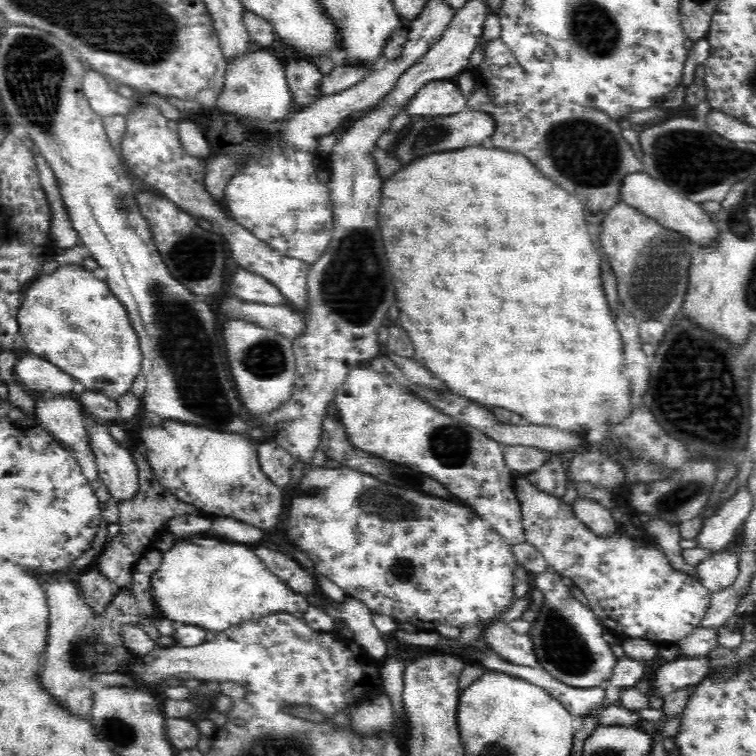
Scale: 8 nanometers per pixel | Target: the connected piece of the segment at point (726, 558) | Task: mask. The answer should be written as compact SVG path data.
M734 551L704 559L696 565L699 581L711 592L720 592L733 586L739 575L738 557Z

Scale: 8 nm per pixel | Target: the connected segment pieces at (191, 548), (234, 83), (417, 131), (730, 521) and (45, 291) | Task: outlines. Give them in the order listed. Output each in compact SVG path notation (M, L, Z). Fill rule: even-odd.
M212 538L185 540L163 553L158 570L150 578L153 604L160 618L198 627L212 636L275 612L288 612L298 619L306 614L306 597L288 590L248 546L222 544Z
M254 48L241 62L229 64L225 87L218 93L216 107L219 113L266 122L287 119L296 109L282 63L268 50L260 48Z
M474 108L462 109L450 115L423 115L415 118L415 123L410 132L397 142L400 142L396 154L408 164L412 158L426 156L430 152L442 152L442 150L456 150L464 146L480 145L488 143L488 139L497 130L497 119L489 112L482 112Z
M740 484L736 494L728 499L716 513L705 519L704 528L696 540L702 548L724 548L736 533L754 506L754 497L747 484Z
M61 264L56 266L52 274L40 272L30 280L30 286L26 284L20 295L21 308L17 320L22 332L32 332L34 344L26 344L32 354L42 356L44 360L60 366L74 378L78 378L87 390L102 391L106 396L118 399L122 394L131 391L130 386L134 378L140 374L140 362L142 354L138 352L138 338L134 336L134 330L130 326L130 320L126 316L126 310L118 300L110 294L107 282L97 272L89 271L82 265ZM22 298L28 298L26 308L22 308Z

